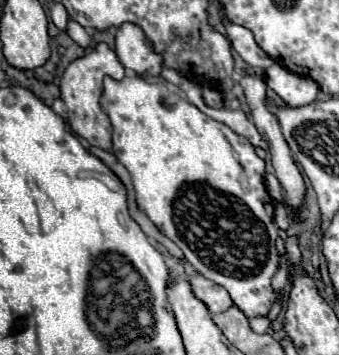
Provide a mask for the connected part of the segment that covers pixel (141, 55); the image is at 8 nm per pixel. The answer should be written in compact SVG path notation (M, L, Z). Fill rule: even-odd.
M121 23L115 29L115 53L127 69L143 77L157 77L163 69L161 55L153 51L153 45L135 23Z

